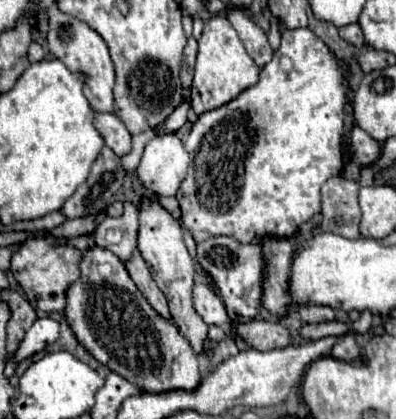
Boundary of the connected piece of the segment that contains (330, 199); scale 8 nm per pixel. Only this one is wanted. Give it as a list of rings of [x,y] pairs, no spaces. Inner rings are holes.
[[[331,177],[323,189],[323,223],[321,231],[331,231],[349,239],[361,237],[359,233],[359,221],[361,221],[361,209],[357,201],[359,185],[355,181],[349,181],[345,177]]]

